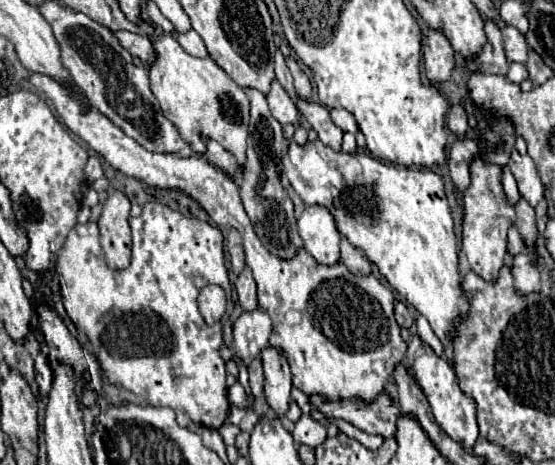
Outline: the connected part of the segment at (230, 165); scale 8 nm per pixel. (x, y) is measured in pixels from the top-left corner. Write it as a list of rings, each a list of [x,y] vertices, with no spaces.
[[[207,141],[207,153],[203,155],[209,163],[217,165],[219,169],[223,169],[225,173],[229,173],[231,177],[239,175],[239,169],[237,169],[237,163],[233,159],[233,155],[229,151],[225,151],[217,141]]]

